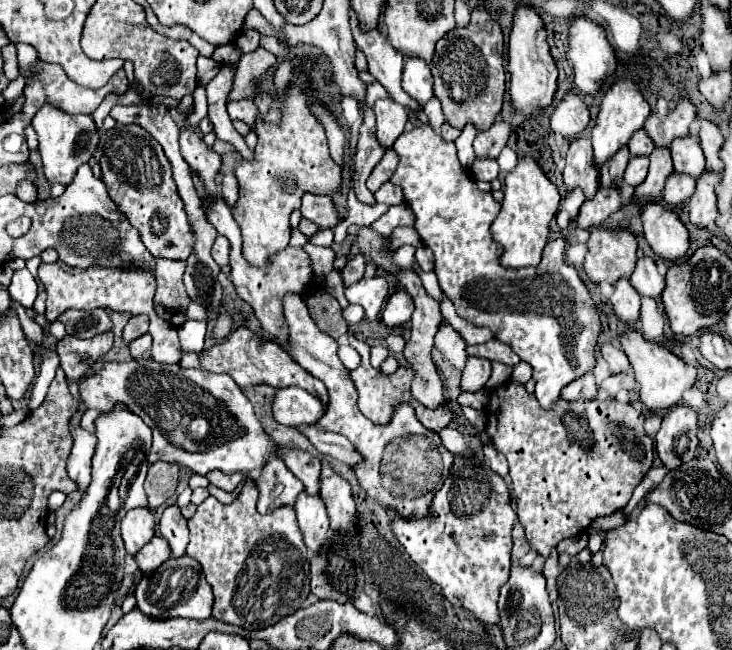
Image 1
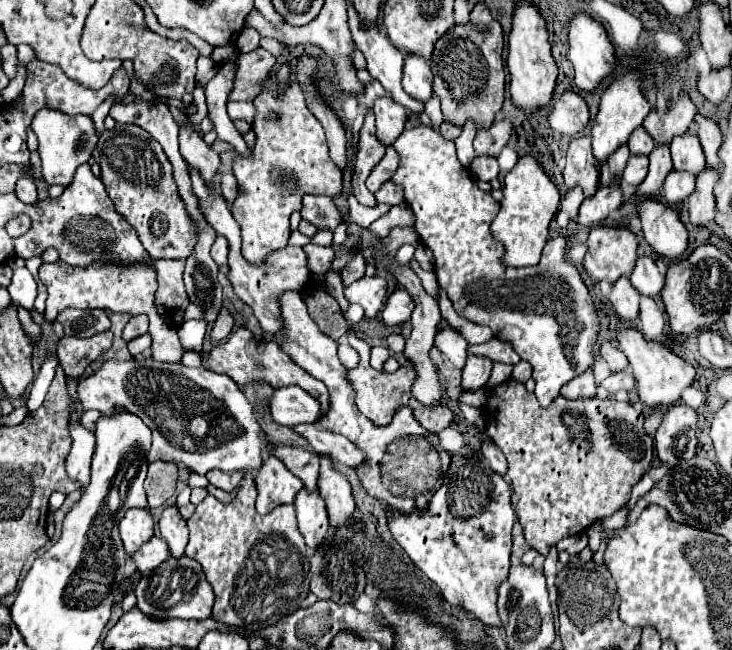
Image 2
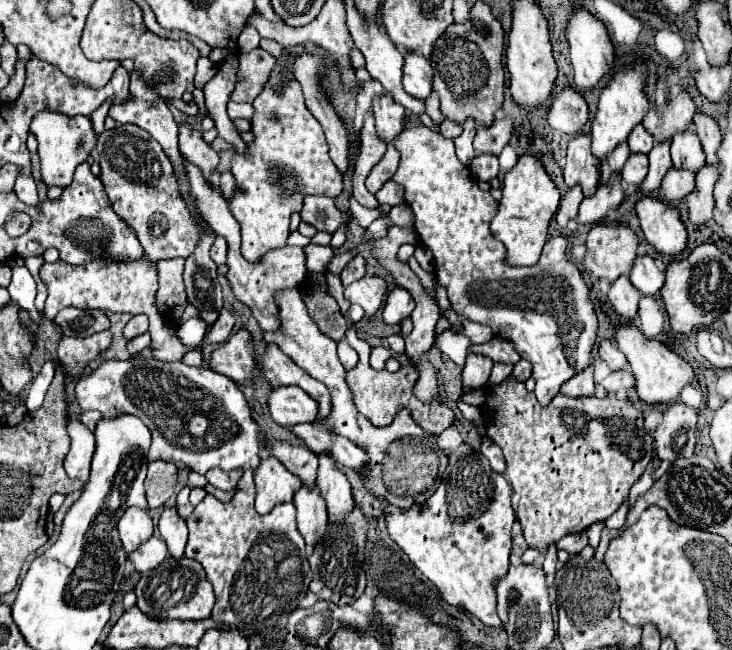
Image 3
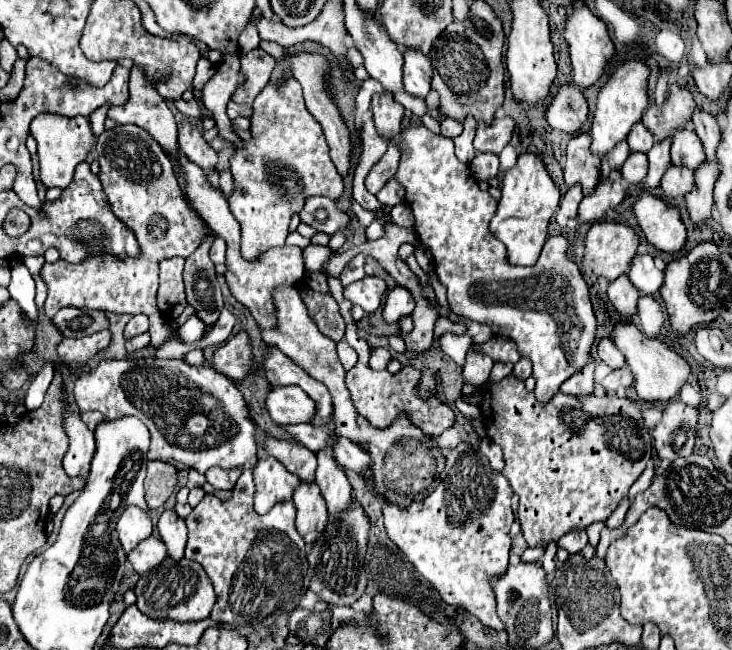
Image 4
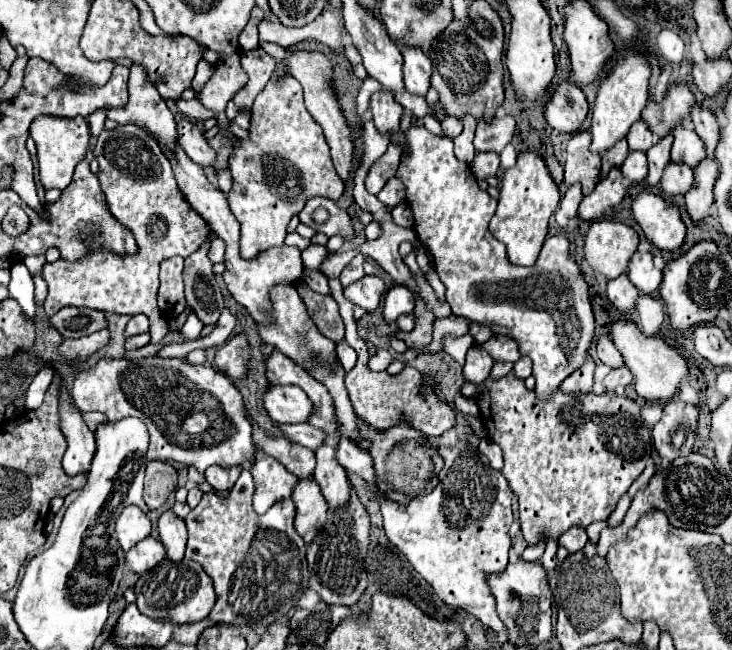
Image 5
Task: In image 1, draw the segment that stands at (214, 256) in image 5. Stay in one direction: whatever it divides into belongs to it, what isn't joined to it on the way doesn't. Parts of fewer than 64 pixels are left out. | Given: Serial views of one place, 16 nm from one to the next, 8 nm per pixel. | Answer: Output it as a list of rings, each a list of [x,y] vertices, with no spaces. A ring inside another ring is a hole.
[[[218,236],[216,242],[214,242],[214,248],[212,248],[212,256],[214,256],[218,266],[226,266],[228,264],[228,252],[230,252],[228,240],[224,236]]]

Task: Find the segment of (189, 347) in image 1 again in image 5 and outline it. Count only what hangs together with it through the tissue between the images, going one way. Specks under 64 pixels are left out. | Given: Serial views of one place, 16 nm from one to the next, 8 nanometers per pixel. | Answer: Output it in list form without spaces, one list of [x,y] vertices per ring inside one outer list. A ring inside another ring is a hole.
[[[190,314],[188,320],[186,320],[186,324],[180,328],[180,334],[184,336],[186,342],[192,342],[192,340],[198,340],[200,338],[202,328],[204,328],[204,324],[200,324],[200,320],[194,314]]]

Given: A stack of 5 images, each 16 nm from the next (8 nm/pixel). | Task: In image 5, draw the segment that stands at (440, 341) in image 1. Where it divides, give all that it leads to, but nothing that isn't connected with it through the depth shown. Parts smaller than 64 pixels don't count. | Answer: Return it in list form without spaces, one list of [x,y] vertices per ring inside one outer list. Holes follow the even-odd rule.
[[[444,336],[444,344],[442,344],[442,350],[446,352],[446,354],[450,354],[450,358],[452,360],[456,360],[460,366],[464,364],[464,356],[466,356],[466,352],[470,350],[470,346],[474,344],[474,340],[472,340],[472,336]]]

